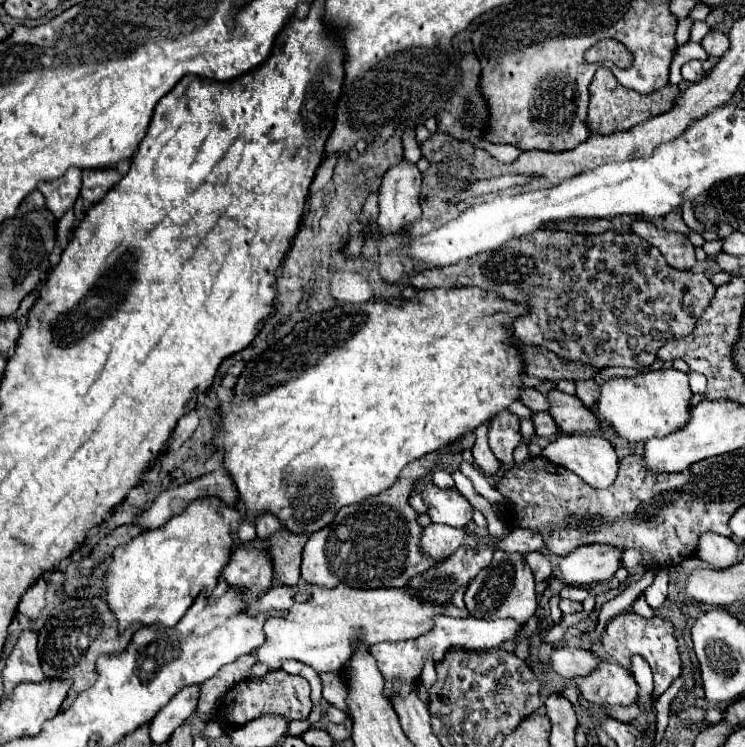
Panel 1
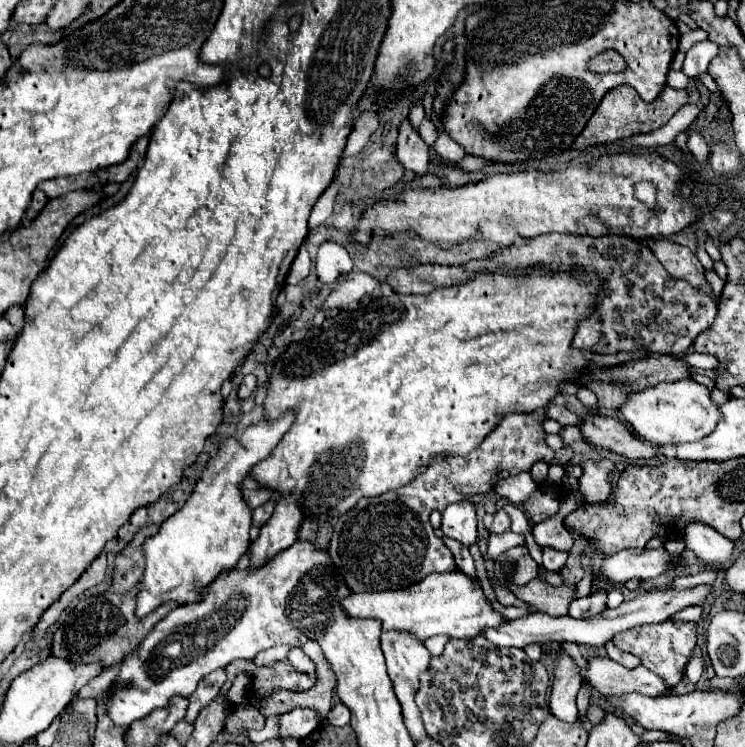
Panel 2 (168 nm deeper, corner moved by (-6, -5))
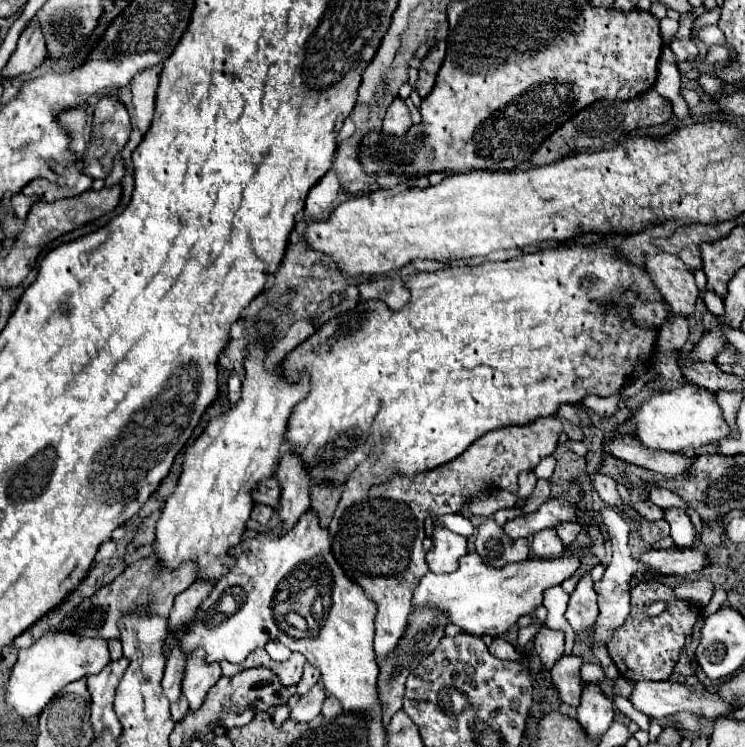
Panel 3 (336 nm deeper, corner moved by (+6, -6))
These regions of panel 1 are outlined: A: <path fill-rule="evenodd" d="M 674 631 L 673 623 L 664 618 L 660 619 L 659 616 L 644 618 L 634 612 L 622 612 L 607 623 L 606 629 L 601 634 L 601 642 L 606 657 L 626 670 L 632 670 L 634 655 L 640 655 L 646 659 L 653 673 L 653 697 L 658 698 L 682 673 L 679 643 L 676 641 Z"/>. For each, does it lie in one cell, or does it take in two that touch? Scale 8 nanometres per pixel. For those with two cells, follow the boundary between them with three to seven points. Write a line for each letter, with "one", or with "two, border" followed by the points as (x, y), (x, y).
A: one

